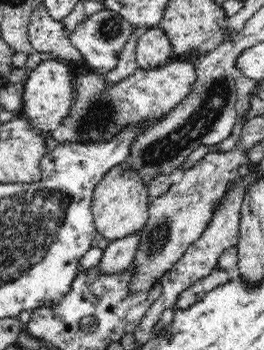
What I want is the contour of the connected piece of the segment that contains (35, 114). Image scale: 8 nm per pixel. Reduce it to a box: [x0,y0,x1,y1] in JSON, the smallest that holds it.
[18,58,74,134]

